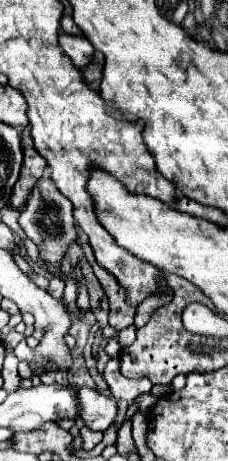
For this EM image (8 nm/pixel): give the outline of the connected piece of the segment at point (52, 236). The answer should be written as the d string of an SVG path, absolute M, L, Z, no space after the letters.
M44 175L32 189L26 205L20 211L18 217L20 227L24 229L26 237L32 239L40 251L40 259L48 265L48 273L52 277L62 277L62 259L66 255L66 249L78 241L78 229L72 217L72 203L58 191L56 183Z

